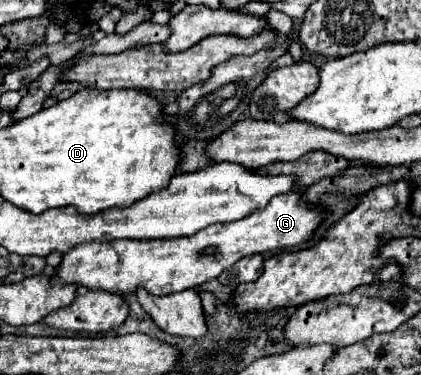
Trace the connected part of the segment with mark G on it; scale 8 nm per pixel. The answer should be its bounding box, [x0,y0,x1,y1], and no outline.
[54,190,326,296]

